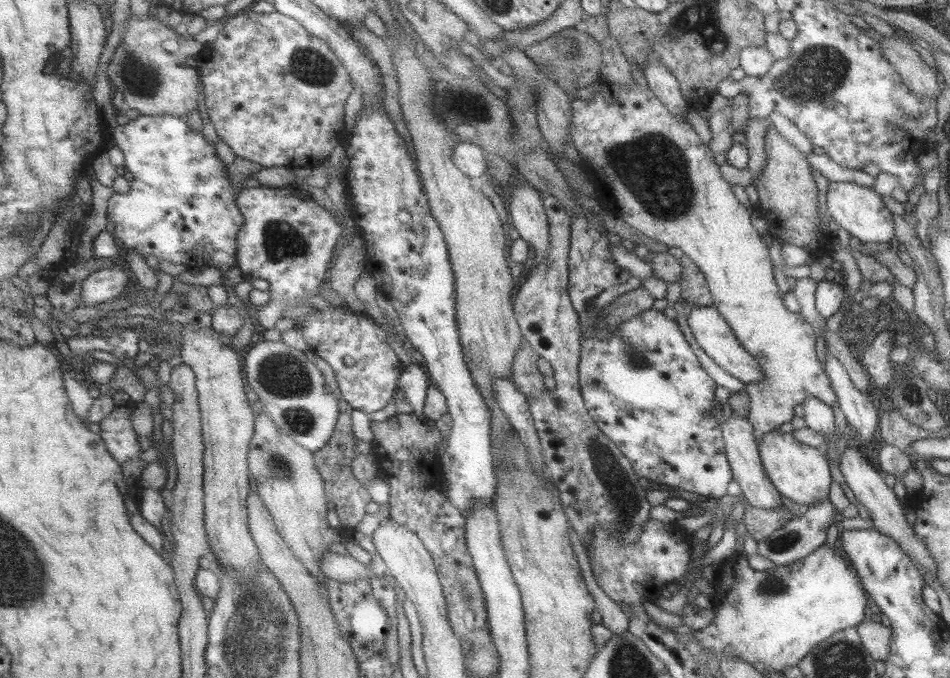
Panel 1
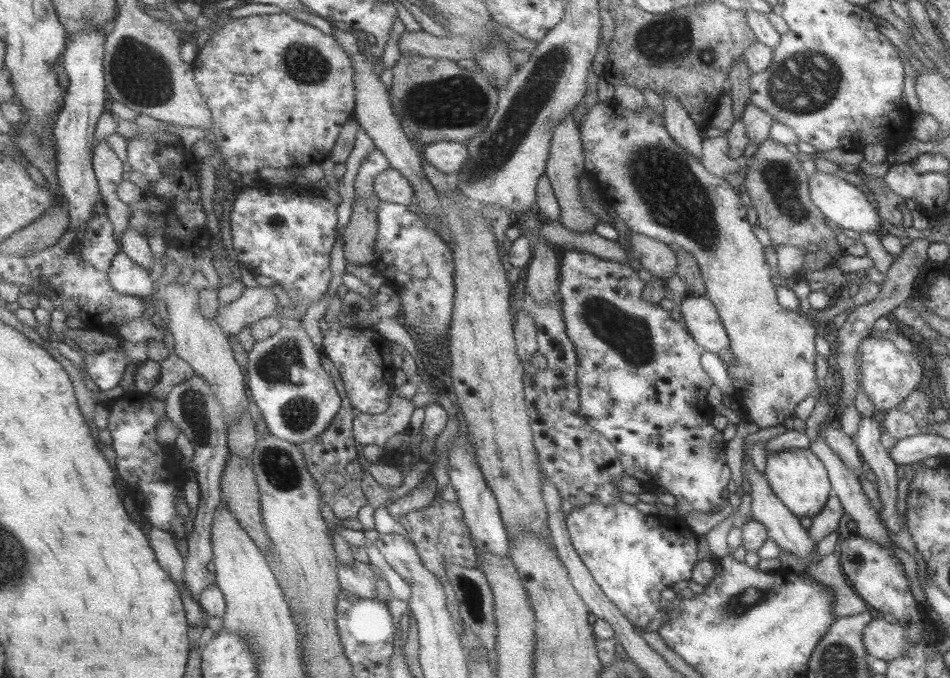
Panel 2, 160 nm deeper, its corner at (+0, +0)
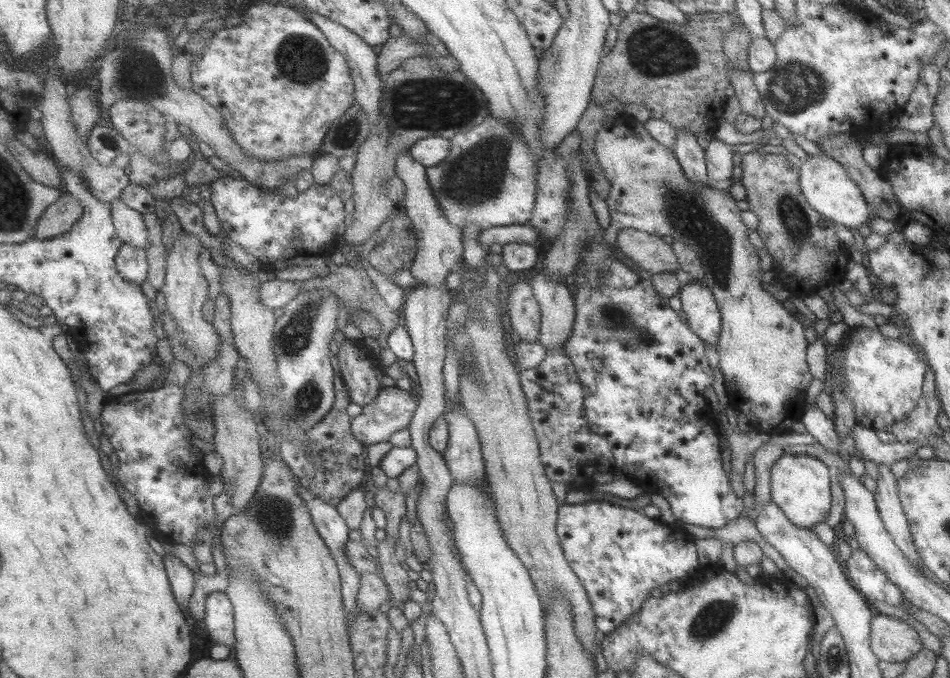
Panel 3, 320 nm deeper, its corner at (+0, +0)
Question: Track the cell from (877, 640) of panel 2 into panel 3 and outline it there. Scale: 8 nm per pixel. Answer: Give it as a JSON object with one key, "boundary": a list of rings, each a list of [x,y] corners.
{"boundary":[[[874,613],[870,620],[869,644],[871,652],[887,662],[905,661],[923,648],[917,632],[904,622],[904,618],[896,619],[881,613]]]}

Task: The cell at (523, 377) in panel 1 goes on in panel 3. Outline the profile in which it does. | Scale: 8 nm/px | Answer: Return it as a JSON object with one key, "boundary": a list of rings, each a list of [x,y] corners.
{"boundary":[[[527,279],[516,282],[508,294],[506,309],[510,324],[523,341],[537,341],[541,334],[542,310]]]}

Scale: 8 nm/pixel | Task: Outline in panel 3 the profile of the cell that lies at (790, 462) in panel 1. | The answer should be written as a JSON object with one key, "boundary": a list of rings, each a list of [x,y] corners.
{"boundary":[[[783,454],[770,468],[770,500],[797,528],[809,529],[823,523],[831,507],[830,477],[827,467],[811,455]]]}

